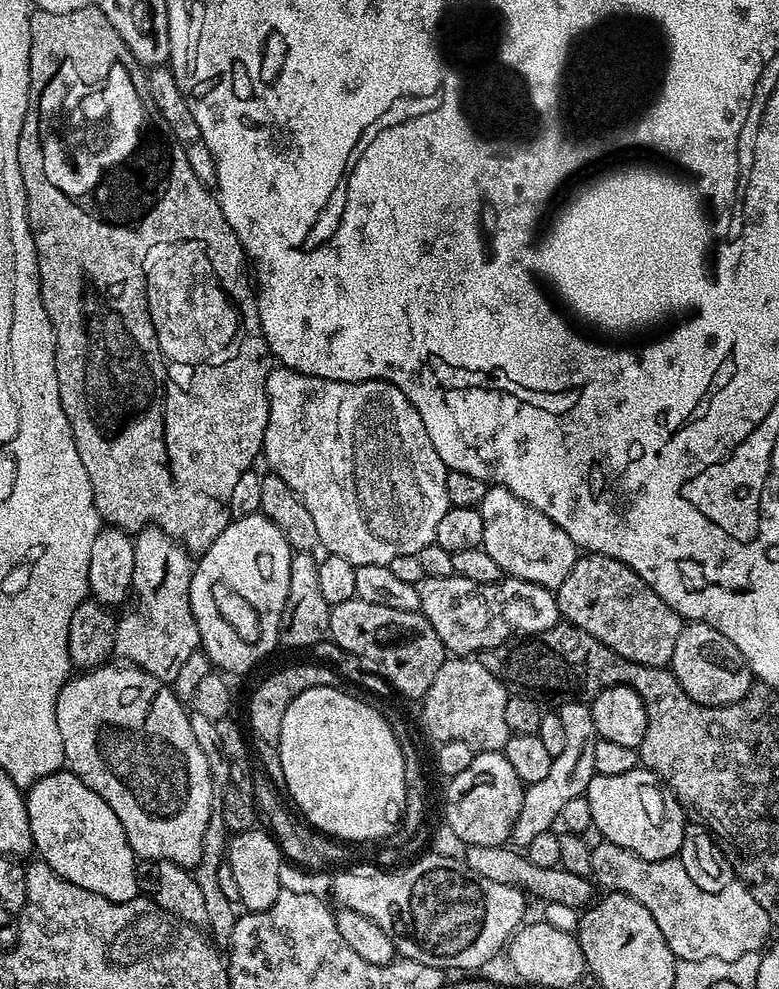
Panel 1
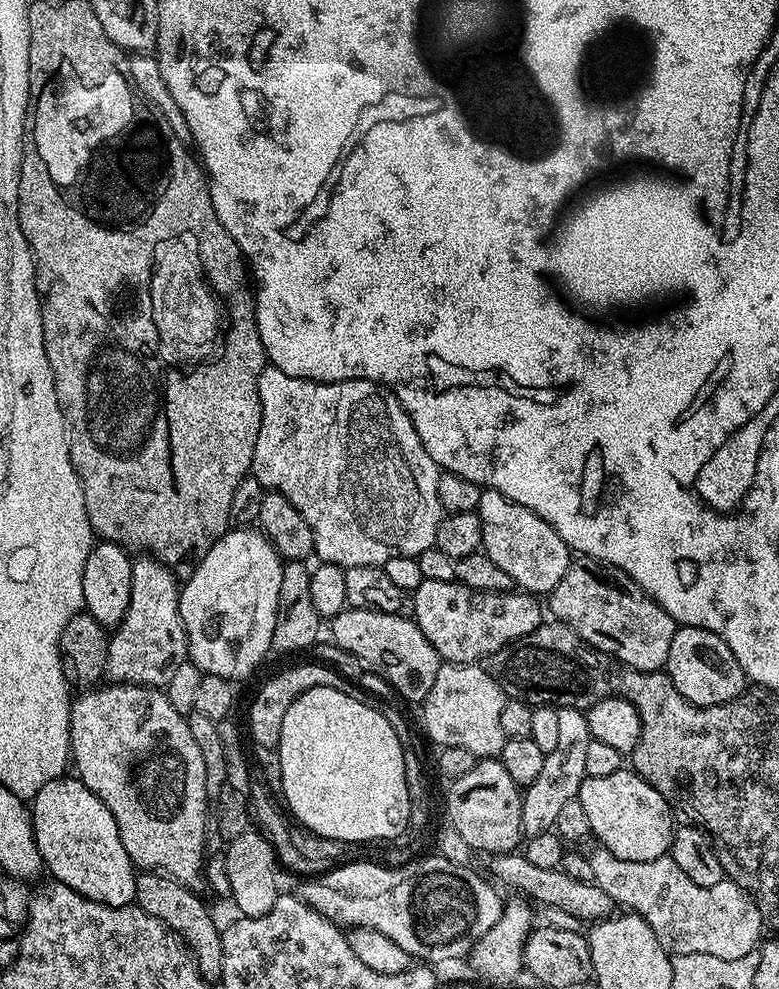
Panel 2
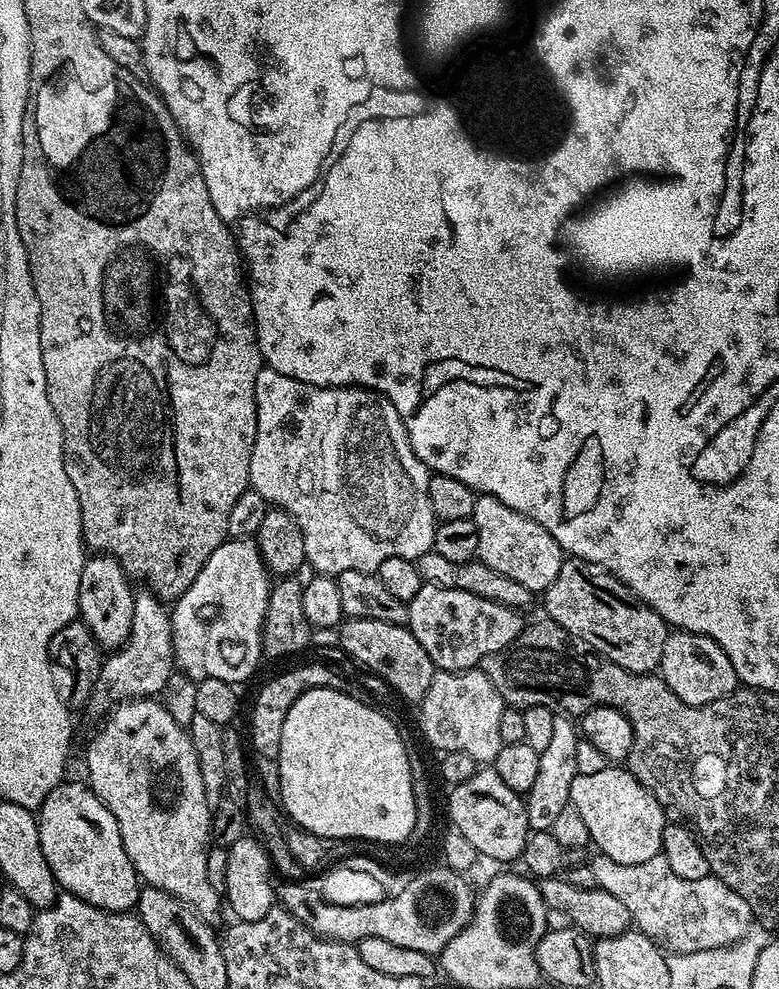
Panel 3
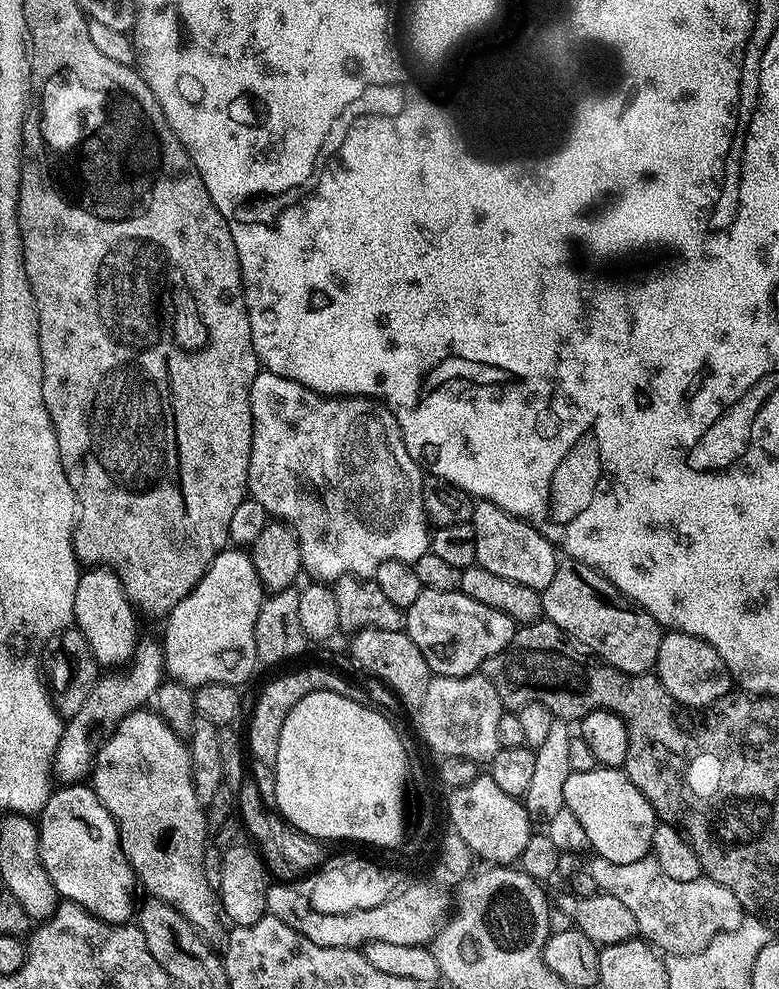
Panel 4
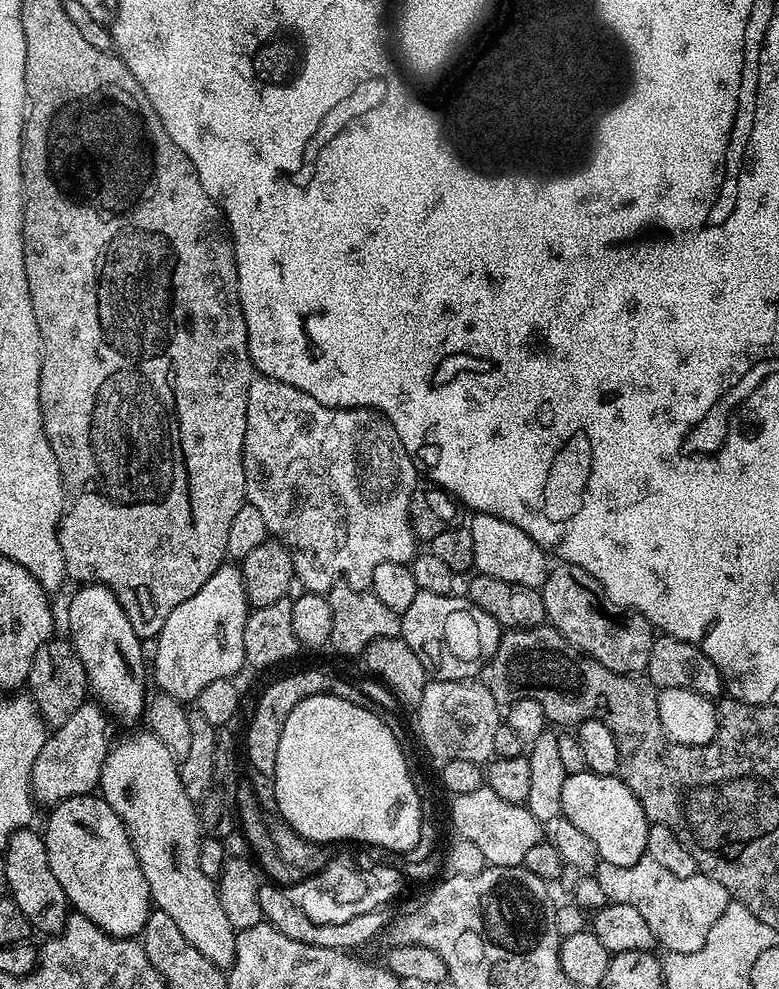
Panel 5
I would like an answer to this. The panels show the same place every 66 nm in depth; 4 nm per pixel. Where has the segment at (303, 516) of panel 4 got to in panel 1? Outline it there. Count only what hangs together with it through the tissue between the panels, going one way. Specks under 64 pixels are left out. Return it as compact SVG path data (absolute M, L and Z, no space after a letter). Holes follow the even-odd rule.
M276 366L269 371L266 378L266 390L268 391L268 421L266 422L266 434L264 435L264 447L262 449L262 460L269 464L271 475L282 478L294 494L310 510L314 518L314 526L318 530L320 539L319 547L325 548L325 553L346 558L346 562L362 566L378 566L389 564L394 558L402 558L402 554L416 555L422 546L430 546L436 542L436 531L442 514L448 509L448 495L446 494L446 478L449 469L438 458L438 450L434 450L434 442L430 442L430 436L426 434L426 426L422 426L422 418L418 410L398 390L398 386L388 384L385 380L359 380L357 384L342 382L341 380L323 380L317 376L307 376L301 372L295 372L283 366Z

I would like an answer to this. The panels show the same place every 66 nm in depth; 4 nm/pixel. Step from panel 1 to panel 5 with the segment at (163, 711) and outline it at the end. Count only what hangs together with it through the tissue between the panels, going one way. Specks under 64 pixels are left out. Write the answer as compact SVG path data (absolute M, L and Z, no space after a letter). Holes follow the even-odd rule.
M149 730L136 732L118 744L104 759L99 795L112 807L114 814L118 814L128 831L153 905L170 914L190 946L227 970L236 957L237 929L230 926L226 910L222 910L217 881L202 874L200 813L186 790L182 790L178 760Z

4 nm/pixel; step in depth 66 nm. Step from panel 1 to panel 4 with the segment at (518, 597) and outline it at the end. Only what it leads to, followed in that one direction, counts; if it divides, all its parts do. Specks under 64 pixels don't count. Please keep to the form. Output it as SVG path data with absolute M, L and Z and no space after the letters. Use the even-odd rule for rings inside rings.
M421 588L418 599L406 609L406 631L408 636L422 650L422 658L426 658L426 666L437 676L470 676L479 673L485 662L498 650L502 650L510 642L518 625L506 614L498 610L490 610L490 606L482 606L482 602L474 602L474 598L466 598L459 590L430 590Z

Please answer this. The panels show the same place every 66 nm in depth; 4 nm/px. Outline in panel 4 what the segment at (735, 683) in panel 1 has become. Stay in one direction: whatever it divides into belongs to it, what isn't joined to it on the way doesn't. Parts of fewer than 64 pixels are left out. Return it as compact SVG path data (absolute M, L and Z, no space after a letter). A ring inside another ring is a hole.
M664 632L658 646L654 674L662 682L662 686L666 686L666 694L670 694L673 701L701 710L711 708L714 702L718 702L718 698L734 688L732 673L729 672L726 662L722 662L722 654L718 654L718 650L710 646L710 642L685 632Z

